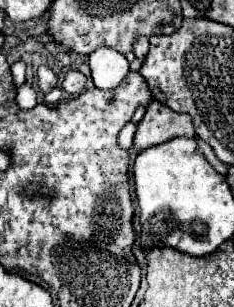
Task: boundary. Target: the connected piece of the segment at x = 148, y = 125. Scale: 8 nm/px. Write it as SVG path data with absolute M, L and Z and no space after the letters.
M151 101L145 117L137 125L133 147L135 151L143 151L147 147L171 141L175 137L193 137L193 135L195 129L189 115L175 113L167 105L159 101Z

